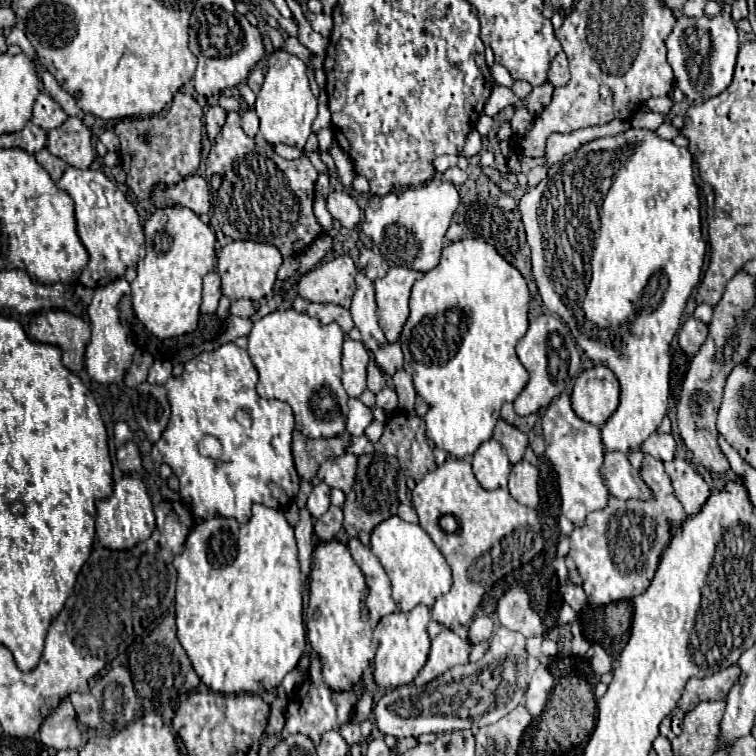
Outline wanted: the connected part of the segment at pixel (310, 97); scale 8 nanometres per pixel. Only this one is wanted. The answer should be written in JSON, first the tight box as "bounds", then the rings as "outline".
{"bounds":[254,50,318,148],"outline":[[[276,50],[268,58],[268,72],[258,92],[254,110],[260,118],[260,134],[268,144],[282,142],[288,146],[304,148],[312,132],[312,122],[318,116],[318,110],[316,110],[316,96],[312,94],[310,80],[306,74],[306,64],[298,56],[286,50]]]}

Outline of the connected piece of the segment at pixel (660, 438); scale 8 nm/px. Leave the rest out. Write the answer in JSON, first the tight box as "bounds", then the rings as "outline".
{"bounds":[642,434,676,462],"outline":[[[652,434],[642,442],[642,452],[650,454],[662,462],[668,462],[674,458],[676,452],[676,440],[672,434]]]}

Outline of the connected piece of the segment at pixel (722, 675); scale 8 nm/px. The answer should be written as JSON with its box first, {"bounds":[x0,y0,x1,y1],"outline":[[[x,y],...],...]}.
{"bounds":[678,664,740,712],"outline":[[[732,664],[730,668],[724,668],[710,678],[690,678],[678,708],[690,712],[702,700],[724,700],[726,692],[730,692],[730,688],[738,682],[740,674],[740,666]]]}

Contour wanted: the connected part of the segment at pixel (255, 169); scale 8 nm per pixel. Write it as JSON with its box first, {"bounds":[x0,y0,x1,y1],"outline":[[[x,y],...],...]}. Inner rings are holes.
{"bounds":[204,112,322,258],"outline":[[[228,112],[226,124],[216,136],[214,148],[206,160],[206,174],[204,178],[210,182],[214,190],[214,218],[218,220],[222,232],[234,240],[254,240],[276,246],[284,258],[302,254],[314,238],[320,236],[322,228],[314,218],[312,200],[314,200],[314,184],[318,172],[310,164],[306,156],[298,160],[282,160],[272,152],[272,148],[260,148],[240,126],[242,116],[238,112]]]}

